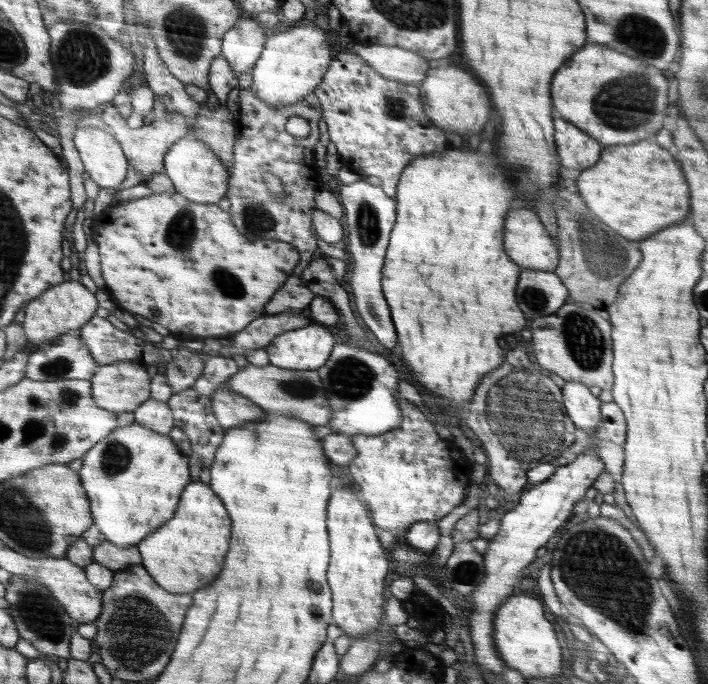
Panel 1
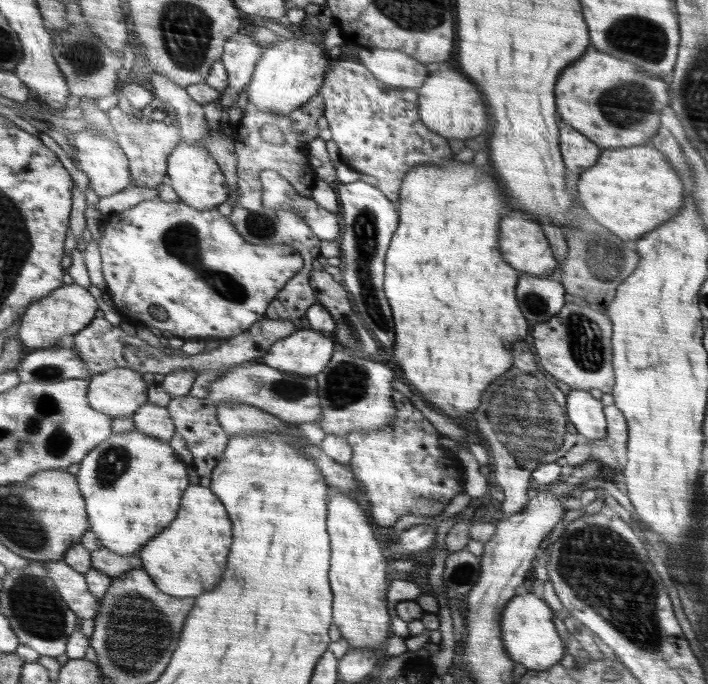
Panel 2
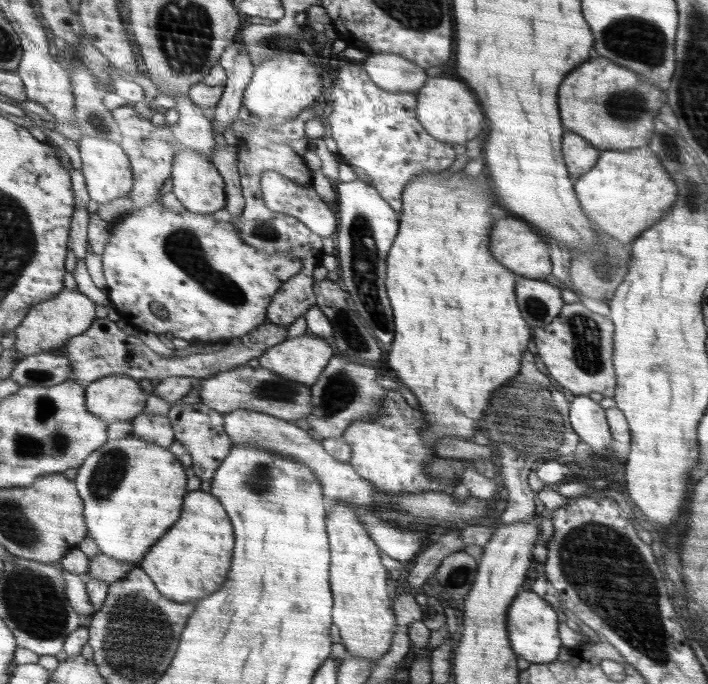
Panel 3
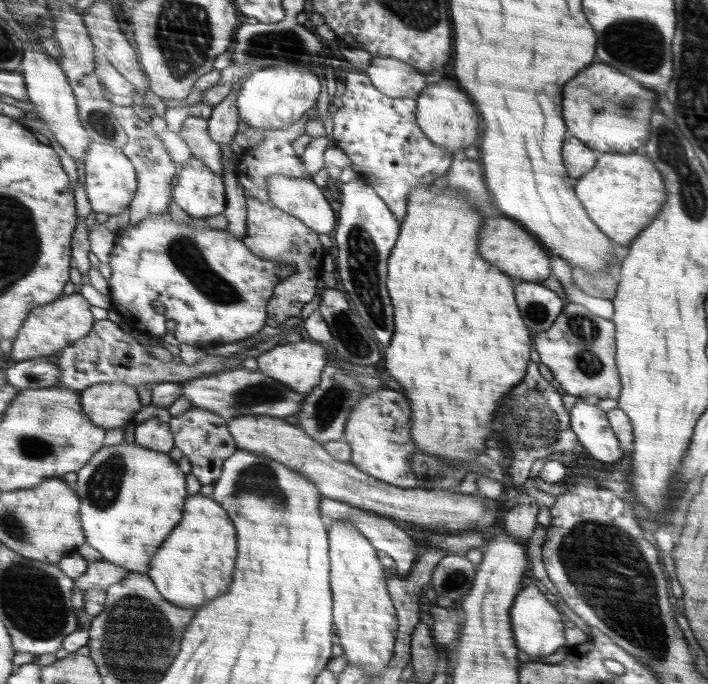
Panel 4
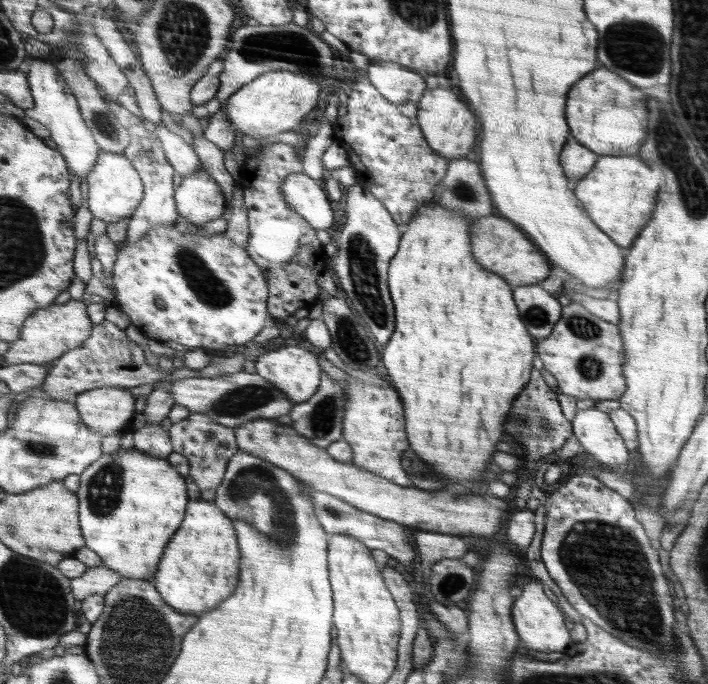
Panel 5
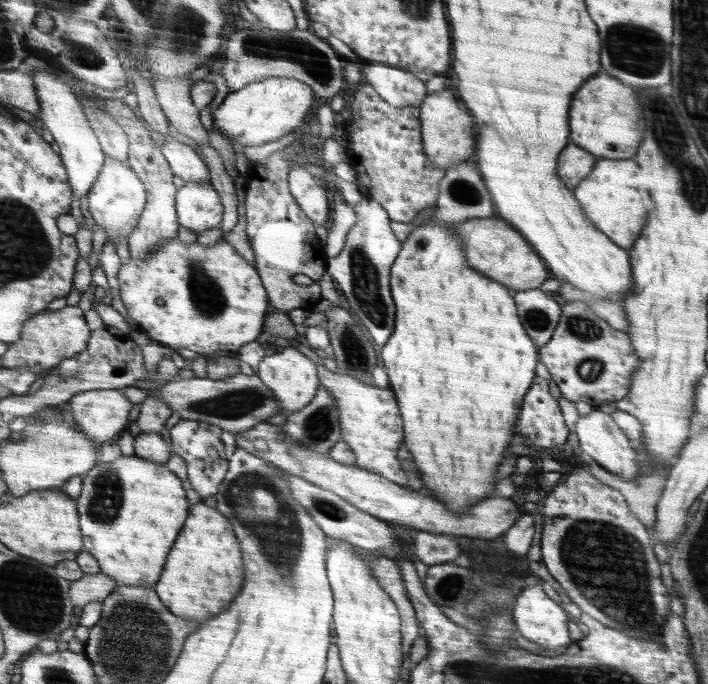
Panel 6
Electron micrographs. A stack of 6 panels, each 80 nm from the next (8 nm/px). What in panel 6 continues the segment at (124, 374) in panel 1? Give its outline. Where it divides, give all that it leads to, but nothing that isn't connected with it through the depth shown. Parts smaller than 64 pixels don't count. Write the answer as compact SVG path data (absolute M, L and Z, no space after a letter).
M122 389L84 391L67 404L80 430L88 436L106 442L116 438L128 421L132 404L120 394Z

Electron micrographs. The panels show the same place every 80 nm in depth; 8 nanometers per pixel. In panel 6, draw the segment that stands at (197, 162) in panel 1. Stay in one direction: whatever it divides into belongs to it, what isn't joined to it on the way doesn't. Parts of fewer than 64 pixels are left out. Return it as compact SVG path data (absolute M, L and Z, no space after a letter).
M188 182L177 190L175 196L175 209L177 212L177 221L182 228L193 230L196 234L210 230L222 223L222 205L219 192L208 183Z

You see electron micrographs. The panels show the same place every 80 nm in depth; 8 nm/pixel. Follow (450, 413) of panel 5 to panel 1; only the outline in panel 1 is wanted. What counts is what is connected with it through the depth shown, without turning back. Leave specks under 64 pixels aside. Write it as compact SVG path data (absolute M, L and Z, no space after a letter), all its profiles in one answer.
M452 148L444 154L411 160L400 176L395 195L400 220L396 220L396 228L392 230L392 248L388 248L388 264L384 264L383 273L384 296L392 304L402 358L424 390L444 402L466 404L475 396L480 378L500 368L506 358L502 348L492 348L498 346L498 336L526 328L526 318L514 296L520 266L508 260L502 246L504 218L510 202L516 198L516 190L496 158Z

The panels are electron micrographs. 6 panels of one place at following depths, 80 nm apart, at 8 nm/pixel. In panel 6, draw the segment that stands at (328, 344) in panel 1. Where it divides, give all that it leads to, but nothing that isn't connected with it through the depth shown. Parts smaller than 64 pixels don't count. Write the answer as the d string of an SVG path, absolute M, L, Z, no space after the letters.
M298 345L286 347L280 353L268 353L259 364L258 376L279 401L281 413L290 415L303 410L319 391L318 364L316 359Z

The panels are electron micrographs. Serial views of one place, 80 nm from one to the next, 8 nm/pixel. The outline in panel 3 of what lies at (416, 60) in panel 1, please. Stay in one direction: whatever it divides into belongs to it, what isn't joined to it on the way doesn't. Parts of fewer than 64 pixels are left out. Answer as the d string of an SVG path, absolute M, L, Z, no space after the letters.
M381 52L366 58L363 68L370 80L386 92L416 93L428 79L422 68L393 52Z

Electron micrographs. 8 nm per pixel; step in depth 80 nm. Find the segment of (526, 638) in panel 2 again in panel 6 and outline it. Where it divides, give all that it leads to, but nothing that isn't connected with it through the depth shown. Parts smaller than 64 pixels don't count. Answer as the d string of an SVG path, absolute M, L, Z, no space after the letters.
M528 584L512 604L515 627L524 638L544 648L558 648L570 642L566 612L542 592L542 586Z

